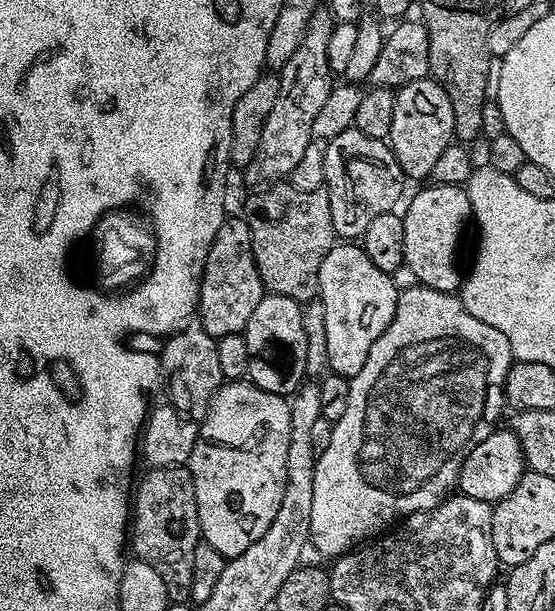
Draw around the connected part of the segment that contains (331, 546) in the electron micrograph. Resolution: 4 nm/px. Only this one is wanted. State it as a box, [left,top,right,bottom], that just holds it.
[311,286,515,557]

